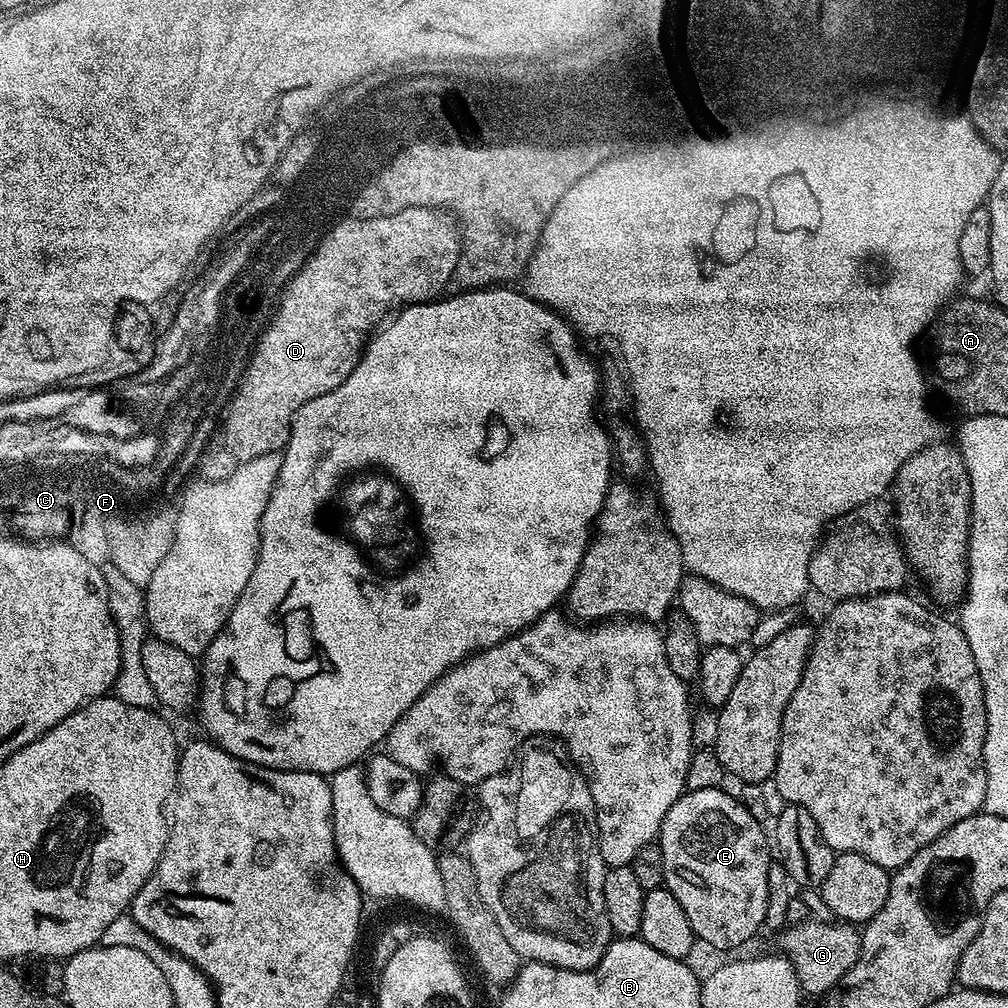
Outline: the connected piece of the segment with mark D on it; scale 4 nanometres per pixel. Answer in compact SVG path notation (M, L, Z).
M435 207L403 208L401 212L394 212L389 216L374 216L361 220L359 223L347 224L345 227L336 229L336 232L328 238L324 247L320 248L319 255L315 256L311 264L308 264L308 268L305 268L303 275L300 276L299 280L296 280L296 284L293 284L291 292L288 293L287 303L284 303L283 311L280 312L279 319L276 319L272 332L269 332L267 339L264 340L259 356L256 356L255 364L252 365L252 371L248 372L243 391L240 392L235 407L232 407L230 426L227 429L228 444L232 456L237 461L253 460L262 454L280 452L292 429L292 419L296 417L296 411L302 406L306 406L306 402L310 402L315 396L326 394L330 390L342 386L342 382L346 382L346 378L352 373L354 366L360 360L370 333L381 323L379 320L384 315L387 317L389 314L395 313L401 306L422 304L437 299L445 291L443 288L447 284L449 286L453 283L455 267L458 266L460 256L461 229L455 223L452 225L448 218L450 219L450 216L447 211L437 210Z

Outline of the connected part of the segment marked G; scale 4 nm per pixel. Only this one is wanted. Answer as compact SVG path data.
M809 918L802 924L785 927L779 933L779 951L788 958L798 974L798 982L805 993L823 997L832 991L836 984L854 966L860 956L860 932L853 925L843 922L823 924Z

